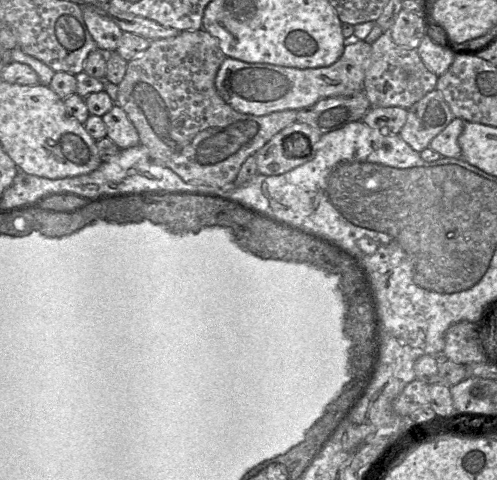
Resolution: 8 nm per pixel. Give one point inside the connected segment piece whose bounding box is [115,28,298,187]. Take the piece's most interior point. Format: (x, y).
(168, 92)

